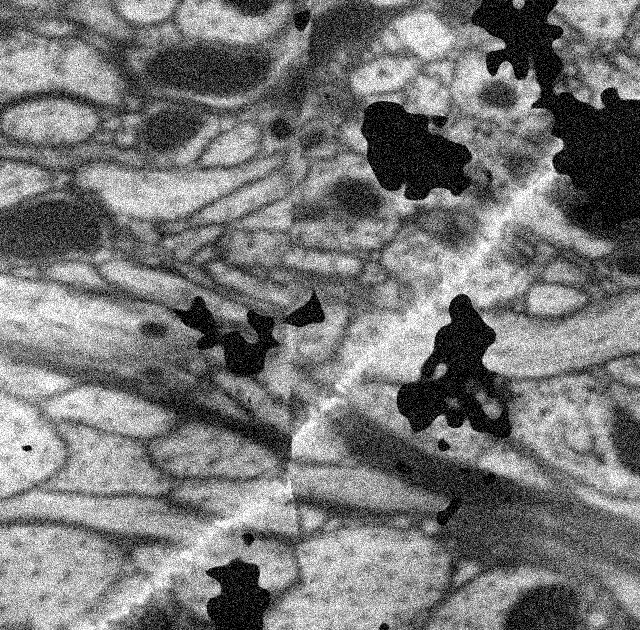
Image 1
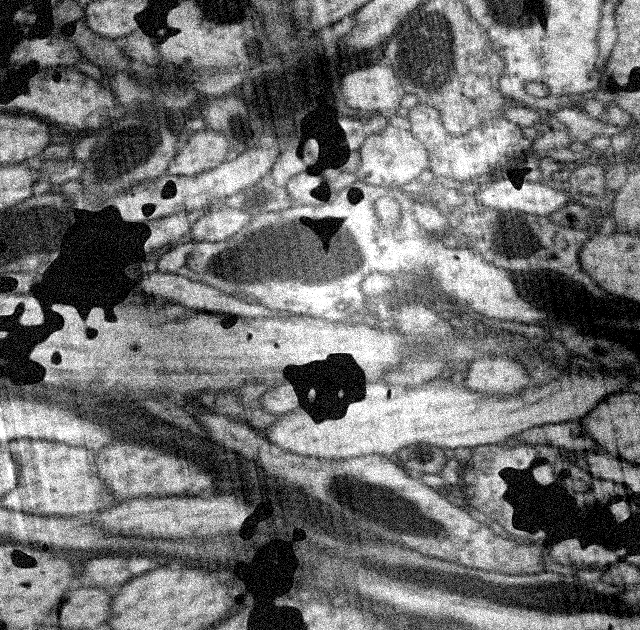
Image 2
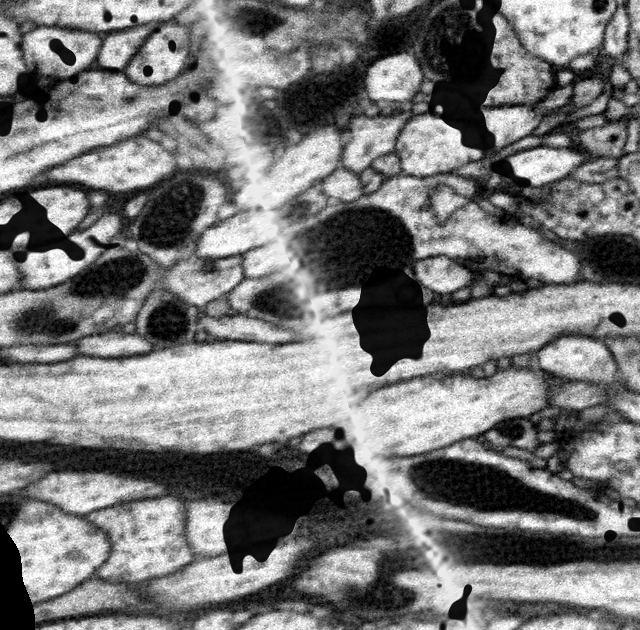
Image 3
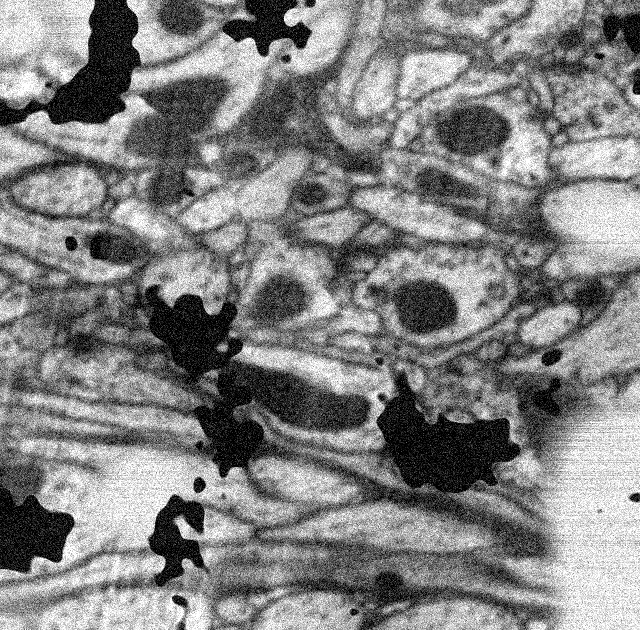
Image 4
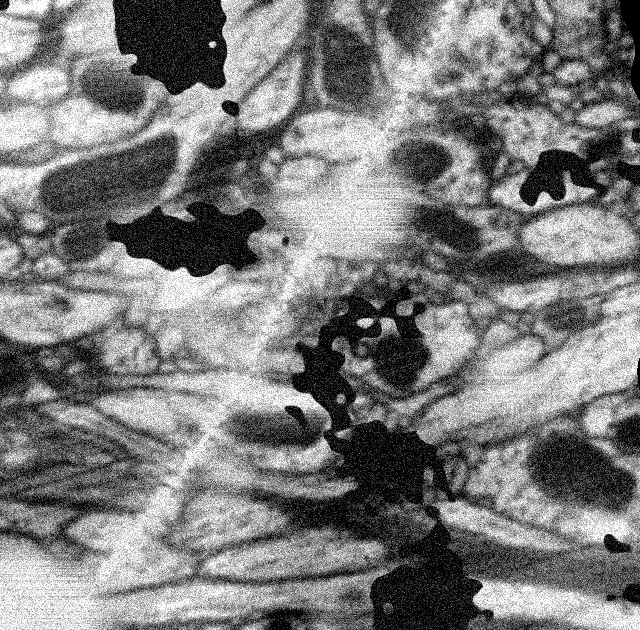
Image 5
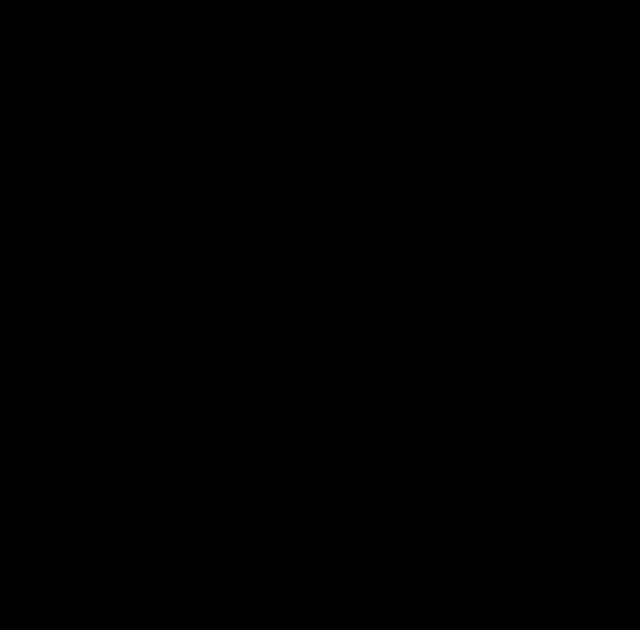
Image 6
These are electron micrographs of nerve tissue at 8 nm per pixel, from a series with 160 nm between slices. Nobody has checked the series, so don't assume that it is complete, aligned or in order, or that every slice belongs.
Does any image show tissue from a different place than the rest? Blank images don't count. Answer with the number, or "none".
none

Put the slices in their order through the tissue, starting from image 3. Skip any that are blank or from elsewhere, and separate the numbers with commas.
3, 2, 1, 5, 4

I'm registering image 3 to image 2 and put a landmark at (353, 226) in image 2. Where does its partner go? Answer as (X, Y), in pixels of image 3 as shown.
(405, 216)

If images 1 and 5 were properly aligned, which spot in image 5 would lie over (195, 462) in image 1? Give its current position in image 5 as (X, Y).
(191, 545)

